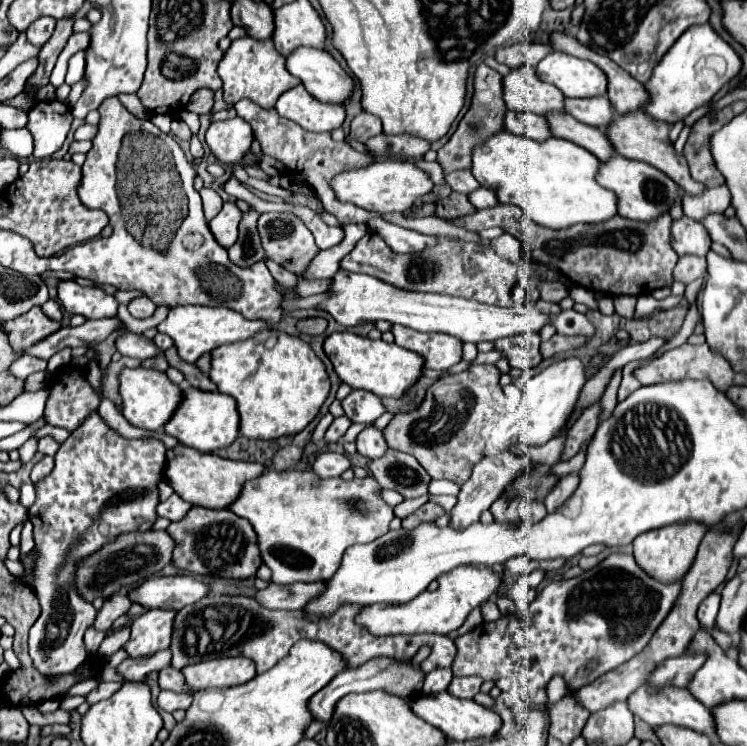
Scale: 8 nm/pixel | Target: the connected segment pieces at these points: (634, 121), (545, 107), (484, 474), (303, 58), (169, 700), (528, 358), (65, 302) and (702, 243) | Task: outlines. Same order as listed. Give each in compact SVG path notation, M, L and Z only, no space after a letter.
M630 114L630 118L622 118L618 116L618 122L614 122L614 126L610 126L608 130L608 138L610 142L614 142L614 148L618 150L618 154L630 158L630 160L640 160L640 162L646 162L658 170L662 170L664 174L668 174L686 194L690 196L698 196L706 190L704 184L696 182L692 176L690 176L690 170L688 170L688 162L684 158L684 154L678 154L674 150L674 144L670 142L670 124L668 122L662 122L662 120L656 120L652 118L650 114Z
M520 66L504 76L504 102L514 112L534 112L540 116L562 114L564 94L536 78L534 66Z
M506 452L498 454L498 456L492 456L492 458L482 458L474 466L470 480L460 486L460 494L458 494L456 506L450 512L446 512L450 516L450 526L454 530L464 530L466 526L478 522L480 514L492 506L492 502L504 490L506 482L514 480L514 474L522 474L522 470L528 470L532 464L534 462L528 456L512 456L512 454L506 454Z
M294 50L294 54L286 58L286 68L302 80L304 88L316 100L324 104L344 106L354 94L354 80L326 50Z
M162 690L158 696L158 706L166 712L174 712L178 708L186 710L192 704L190 694L178 694L178 692L170 692L170 690Z
M536 332L524 334L524 336L514 336L514 338L502 338L496 340L494 346L504 352L508 358L510 366L520 368L520 370L530 370L540 364L540 338Z
M74 280L58 282L58 300L70 314L84 314L86 318L116 316L118 302L100 288L78 286Z
M682 218L676 220L672 224L672 248L676 250L678 256L700 256L704 258L710 250L710 236L706 232L706 228L690 218Z

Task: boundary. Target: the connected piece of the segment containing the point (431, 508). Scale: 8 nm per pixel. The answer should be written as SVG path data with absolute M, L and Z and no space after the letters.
M426 502L422 504L414 514L410 514L408 518L402 520L402 528L406 530L414 530L416 526L424 524L424 522L434 522L438 516L444 514L444 508L440 508L438 504L432 504L432 502Z

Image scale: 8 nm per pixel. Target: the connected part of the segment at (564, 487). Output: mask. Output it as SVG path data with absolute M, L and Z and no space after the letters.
M570 474L570 476L562 476L558 486L554 486L554 490L550 492L550 498L546 498L544 506L548 512L554 512L558 506L562 506L578 488L578 474Z

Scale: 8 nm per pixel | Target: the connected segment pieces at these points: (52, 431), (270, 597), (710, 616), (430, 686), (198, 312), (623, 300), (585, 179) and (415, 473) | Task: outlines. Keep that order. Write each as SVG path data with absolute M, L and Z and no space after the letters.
M46 424L46 426L44 426L44 428L40 428L34 436L36 436L36 438L42 438L42 436L46 436L46 434L50 434L54 440L58 440L58 442L62 444L62 442L68 438L68 434L70 434L70 432L68 432L68 430L64 430L64 428L54 428L54 426Z
M312 582L312 584L288 584L288 586L280 586L280 584L270 584L264 590L258 590L254 594L254 600L268 610L298 610L298 606L302 606L302 602L306 602L306 598L310 598L310 594L318 594L318 590L322 590L322 582Z
M712 592L708 594L700 608L698 608L698 620L702 626L714 626L716 624L716 616L718 616L718 608L720 608L720 594Z
M442 668L442 670L432 670L426 674L426 682L424 682L424 688L422 692L426 696L432 696L432 694L440 694L440 692L446 692L448 686L452 682L452 670L450 668Z
M190 304L188 306L176 306L174 310L168 312L166 320L162 324L158 324L158 332L168 334L174 340L174 346L178 348L180 358L184 362L190 362L190 364L194 364L202 354L206 354L206 352L222 346L222 344L246 340L264 328L268 328L266 322L246 320L238 312L234 312L226 306L208 308L208 306L190 306Z
M616 296L614 306L616 306L616 312L620 316L632 318L634 316L634 306L636 306L636 296Z
M510 132L504 134L494 134L488 142L478 146L474 150L472 158L472 174L474 178L486 186L494 188L498 202L502 204L514 204L524 210L536 224L552 230L564 230L576 224L602 224L614 216L618 216L618 196L606 188L602 188L596 180L596 174L600 170L598 158L590 154L588 150L574 146L572 142L560 140L560 138L550 138L550 142L538 144L532 138L526 136L516 136Z
M388 448L384 456L370 460L370 472L382 488L392 488L404 498L418 498L428 494L430 476L414 456Z

